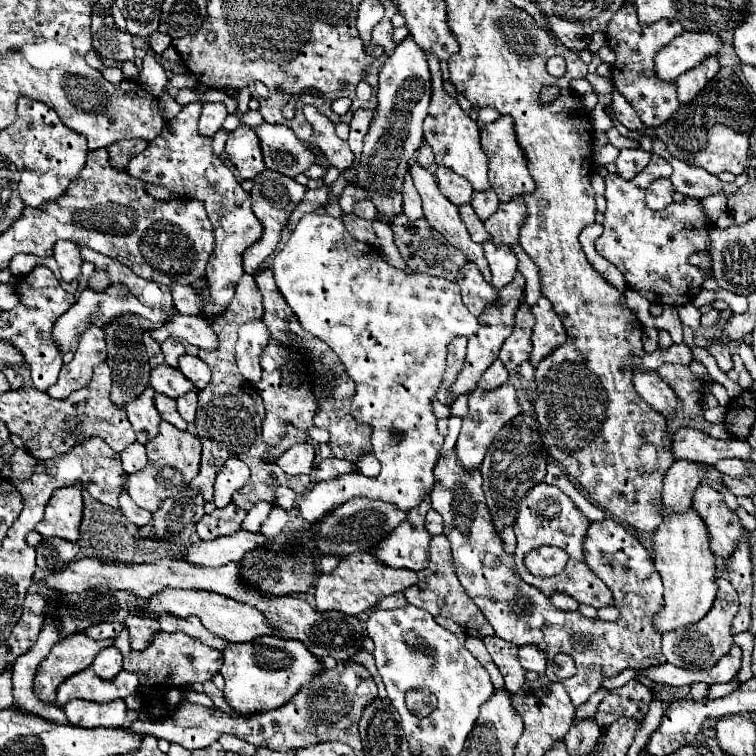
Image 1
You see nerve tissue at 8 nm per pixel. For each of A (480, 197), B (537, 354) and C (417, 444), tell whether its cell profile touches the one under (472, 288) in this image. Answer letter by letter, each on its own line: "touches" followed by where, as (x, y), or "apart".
A: apart
B: apart
C: touches (463, 302)

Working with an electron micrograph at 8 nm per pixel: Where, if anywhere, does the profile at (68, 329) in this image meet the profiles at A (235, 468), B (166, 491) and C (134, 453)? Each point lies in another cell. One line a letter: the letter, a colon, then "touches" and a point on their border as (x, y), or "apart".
A: apart
B: apart
C: apart

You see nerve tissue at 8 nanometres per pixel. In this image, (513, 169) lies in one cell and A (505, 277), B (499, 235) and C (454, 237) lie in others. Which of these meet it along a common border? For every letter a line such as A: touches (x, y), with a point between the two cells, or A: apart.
A: apart
B: touches (511, 198)
C: apart

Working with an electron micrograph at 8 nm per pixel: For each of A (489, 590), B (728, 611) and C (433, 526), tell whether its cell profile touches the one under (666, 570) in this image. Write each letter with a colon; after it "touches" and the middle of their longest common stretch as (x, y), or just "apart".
A: touches (663, 592)
B: touches (703, 616)
C: apart

